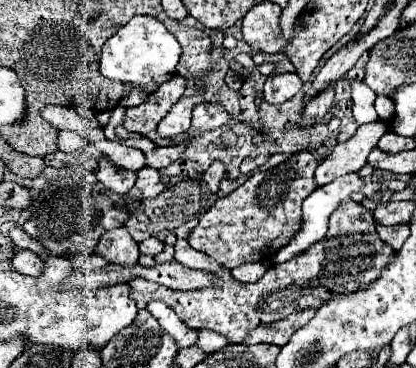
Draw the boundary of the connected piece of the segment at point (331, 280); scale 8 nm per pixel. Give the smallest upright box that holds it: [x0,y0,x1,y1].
[129,199,393,343]

